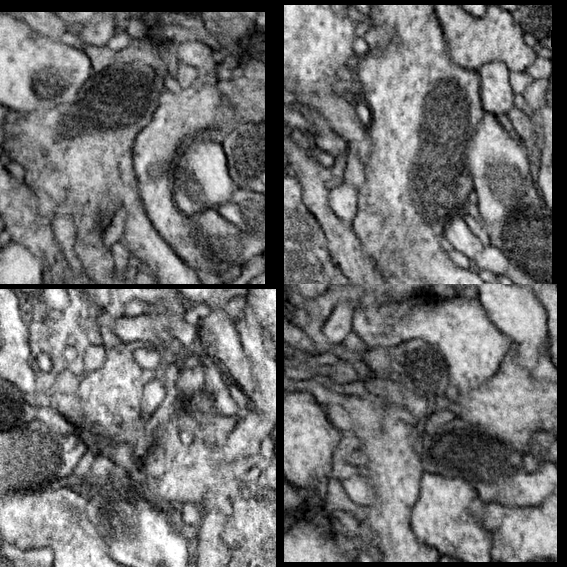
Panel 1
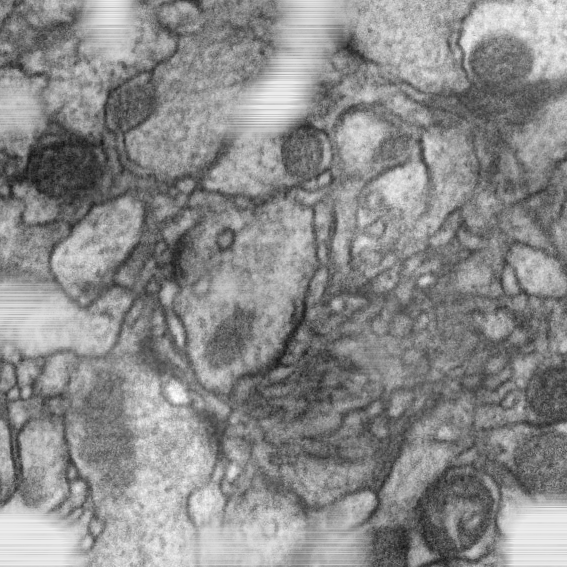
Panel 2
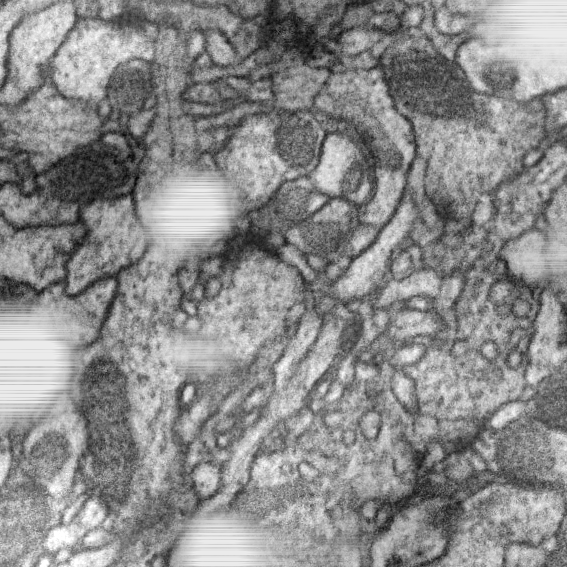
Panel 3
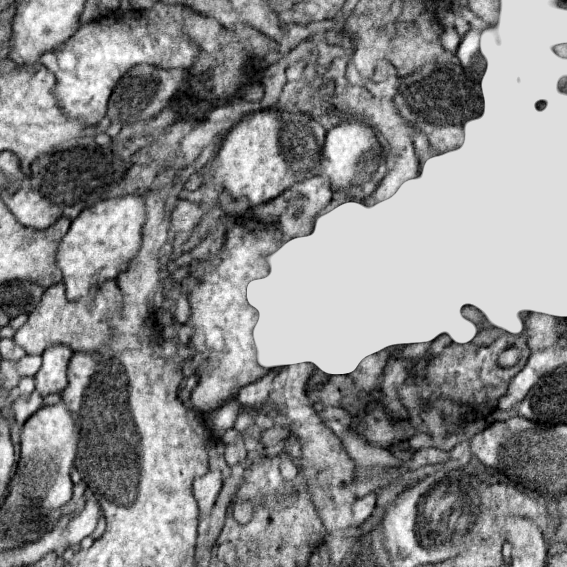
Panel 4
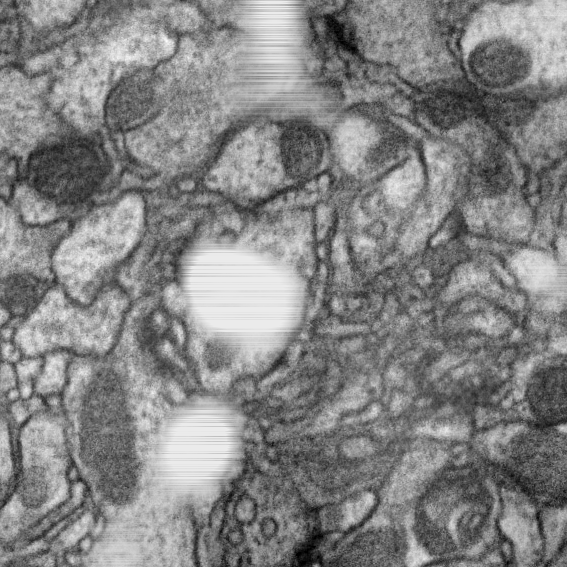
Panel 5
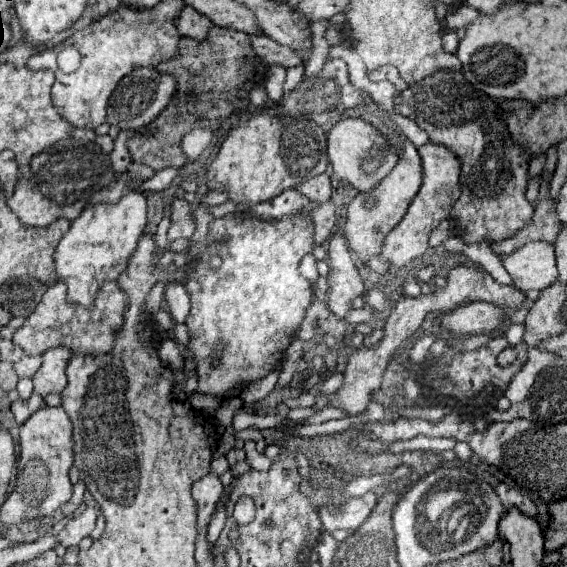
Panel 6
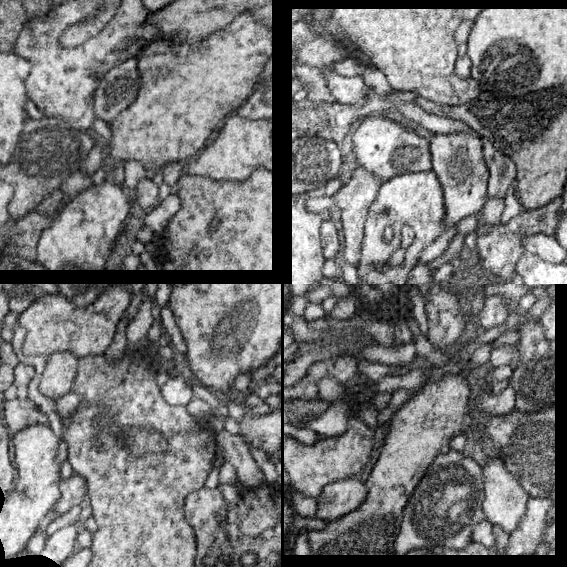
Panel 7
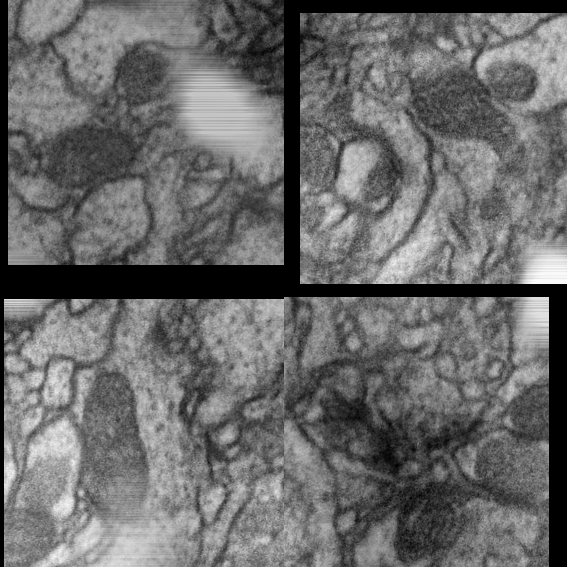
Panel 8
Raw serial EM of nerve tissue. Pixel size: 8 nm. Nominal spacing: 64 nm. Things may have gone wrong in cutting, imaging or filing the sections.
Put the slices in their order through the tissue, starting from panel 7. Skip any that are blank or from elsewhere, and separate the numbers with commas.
7, 2, 5, 6, 4, 8, 1, 3

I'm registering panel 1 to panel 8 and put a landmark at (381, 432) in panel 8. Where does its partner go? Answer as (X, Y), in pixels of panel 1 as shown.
(159, 424)

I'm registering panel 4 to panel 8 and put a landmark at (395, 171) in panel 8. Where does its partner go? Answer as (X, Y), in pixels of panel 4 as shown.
(379, 158)

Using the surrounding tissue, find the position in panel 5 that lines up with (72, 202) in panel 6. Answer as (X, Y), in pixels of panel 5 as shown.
(72, 202)

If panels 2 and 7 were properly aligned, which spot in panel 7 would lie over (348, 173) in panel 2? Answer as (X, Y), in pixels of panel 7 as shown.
(356, 182)

